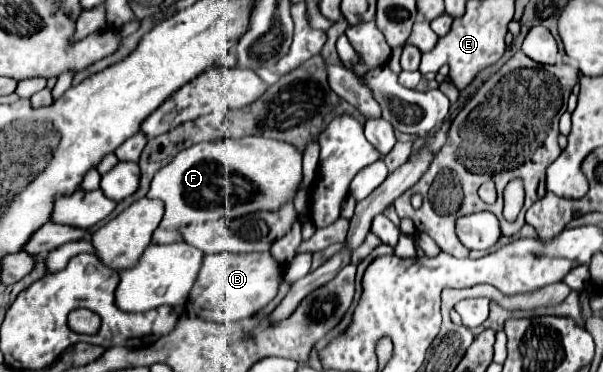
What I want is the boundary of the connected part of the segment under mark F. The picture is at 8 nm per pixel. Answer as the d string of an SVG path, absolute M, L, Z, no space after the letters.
M258 136L194 144L154 174L148 196L164 202L166 212L160 226L168 230L194 222L238 218L254 210L276 210L282 202L294 198L302 180L300 156L300 150L288 142Z

